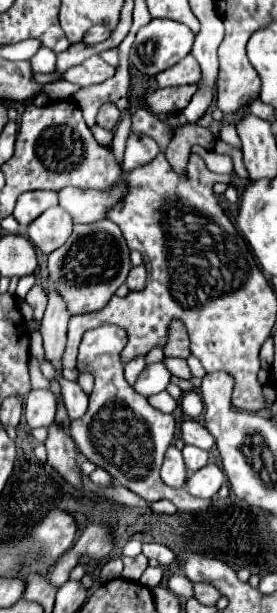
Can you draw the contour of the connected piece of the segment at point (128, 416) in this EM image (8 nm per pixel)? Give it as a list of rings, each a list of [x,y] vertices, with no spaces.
[[[102,325],[84,333],[78,353],[78,371],[92,373],[96,383],[88,411],[84,417],[70,421],[68,433],[74,439],[76,449],[88,453],[84,455],[88,461],[106,469],[114,481],[138,493],[148,503],[168,499],[178,507],[178,511],[204,511],[204,507],[210,507],[212,501],[192,497],[186,489],[172,489],[160,479],[158,469],[162,467],[166,449],[174,441],[176,421],[174,415],[154,409],[142,395],[132,393],[120,363],[120,351],[126,347],[126,341],[126,331],[116,325]]]

